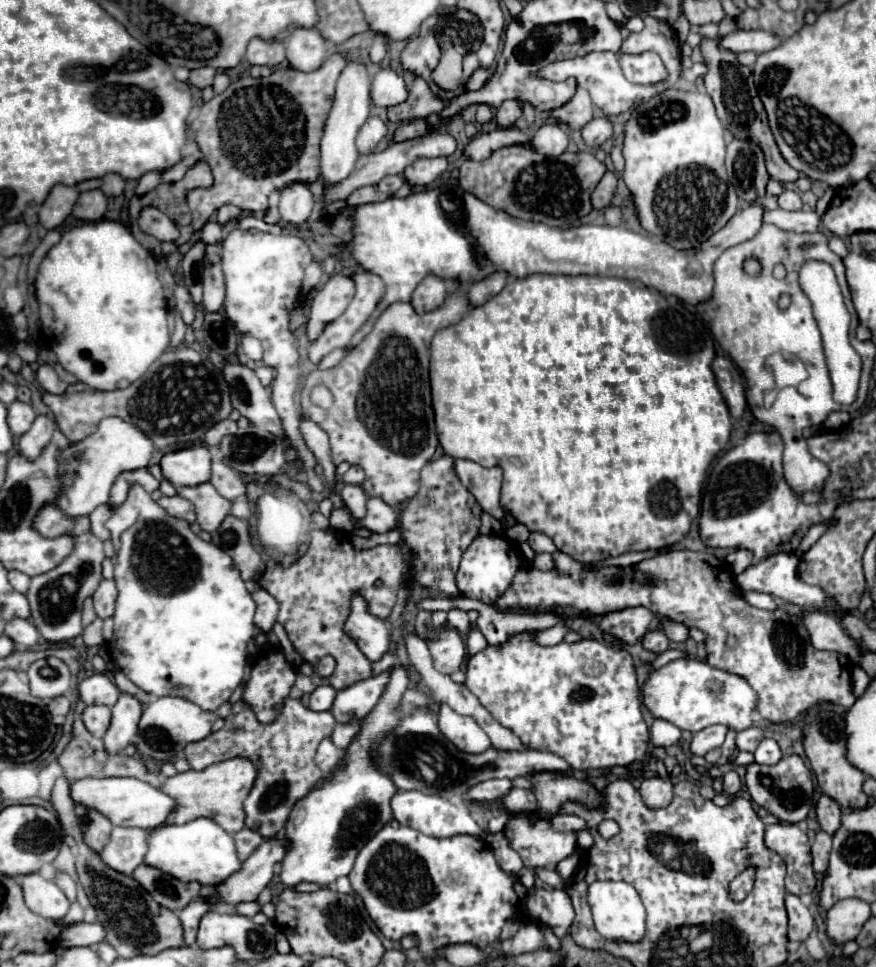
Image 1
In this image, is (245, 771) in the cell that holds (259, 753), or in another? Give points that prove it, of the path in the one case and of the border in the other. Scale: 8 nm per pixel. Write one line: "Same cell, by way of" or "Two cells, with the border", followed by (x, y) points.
Two cells, with the border (220, 762), (241, 757), (252, 760), (252, 763), (256, 765), (257, 777), (253, 788), (251, 788), (249, 795), (245, 799)

